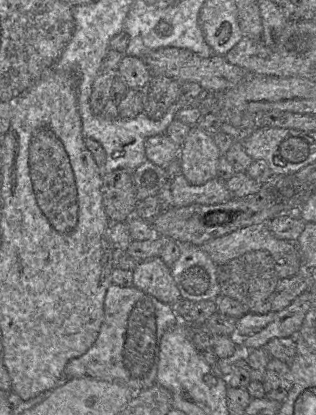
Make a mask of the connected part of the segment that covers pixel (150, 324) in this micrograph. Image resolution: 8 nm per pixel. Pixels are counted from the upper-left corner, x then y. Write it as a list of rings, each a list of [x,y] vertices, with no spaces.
[[[112,283],[105,295],[104,320],[97,339],[86,353],[68,361],[64,368],[64,378],[91,377],[97,380],[118,382],[128,386],[134,392],[147,389],[156,384],[161,338],[168,329],[178,323],[182,322],[172,305],[160,302],[134,286],[121,287]]]

